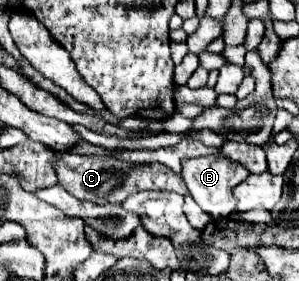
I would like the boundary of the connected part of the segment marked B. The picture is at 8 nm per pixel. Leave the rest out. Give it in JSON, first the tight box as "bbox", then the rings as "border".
{"bbox":[182,155,250,219],"border":[[[206,155],[206,157],[194,157],[194,159],[182,161],[182,177],[184,177],[184,183],[190,191],[190,195],[214,219],[228,217],[236,209],[236,199],[232,195],[232,189],[238,183],[242,183],[248,175],[250,175],[250,171],[244,165],[232,161],[224,155]]]}

